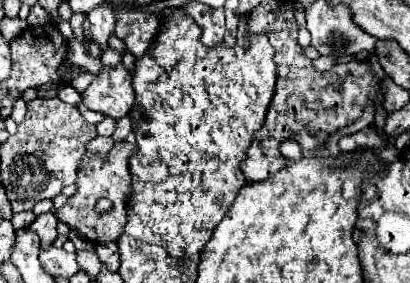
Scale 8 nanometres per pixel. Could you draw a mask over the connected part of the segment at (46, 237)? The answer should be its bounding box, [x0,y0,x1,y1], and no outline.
[29,212,57,248]

